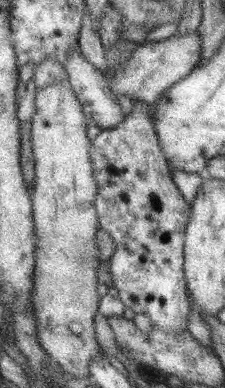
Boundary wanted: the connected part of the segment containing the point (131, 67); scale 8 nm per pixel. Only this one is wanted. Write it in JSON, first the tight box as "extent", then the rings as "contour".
{"extent":[108,30,201,104],"contour":[[[198,30],[183,36],[175,33],[161,41],[143,42],[131,53],[127,64],[116,69],[114,76],[108,80],[108,85],[115,96],[124,94],[132,100],[155,104],[172,84],[183,80],[183,77],[198,65],[199,58],[201,58],[201,46],[198,41]]]}

